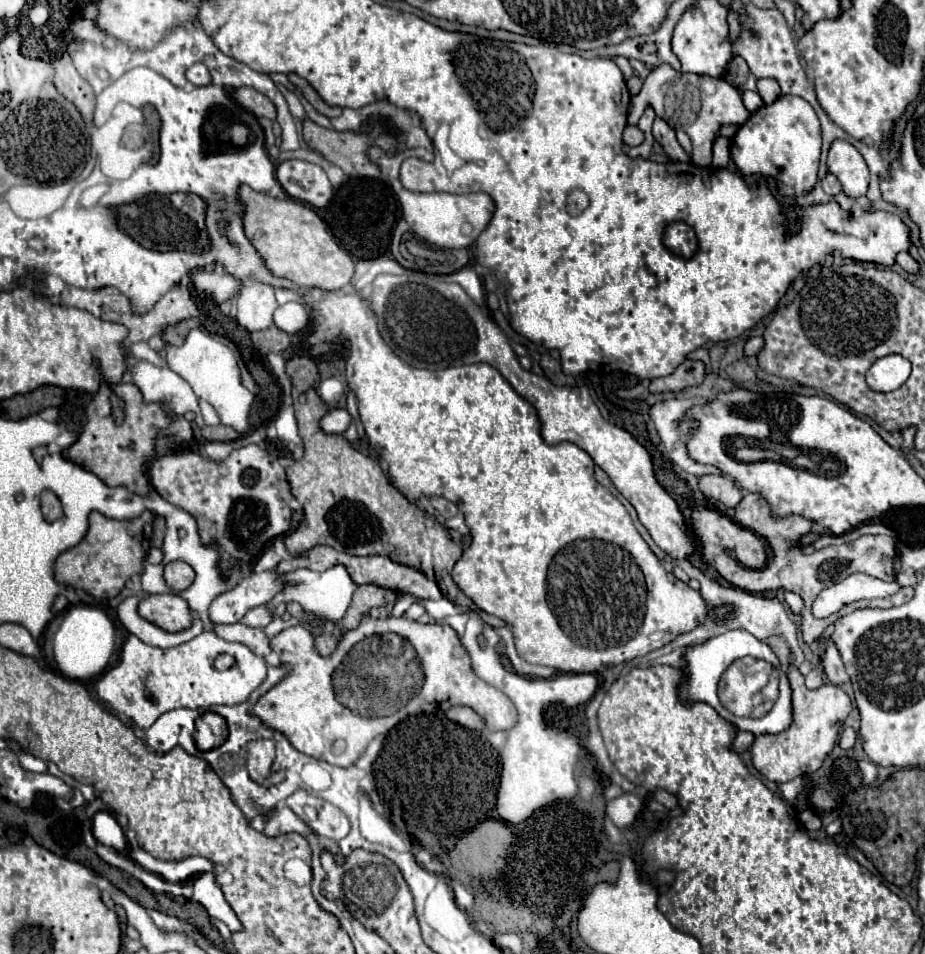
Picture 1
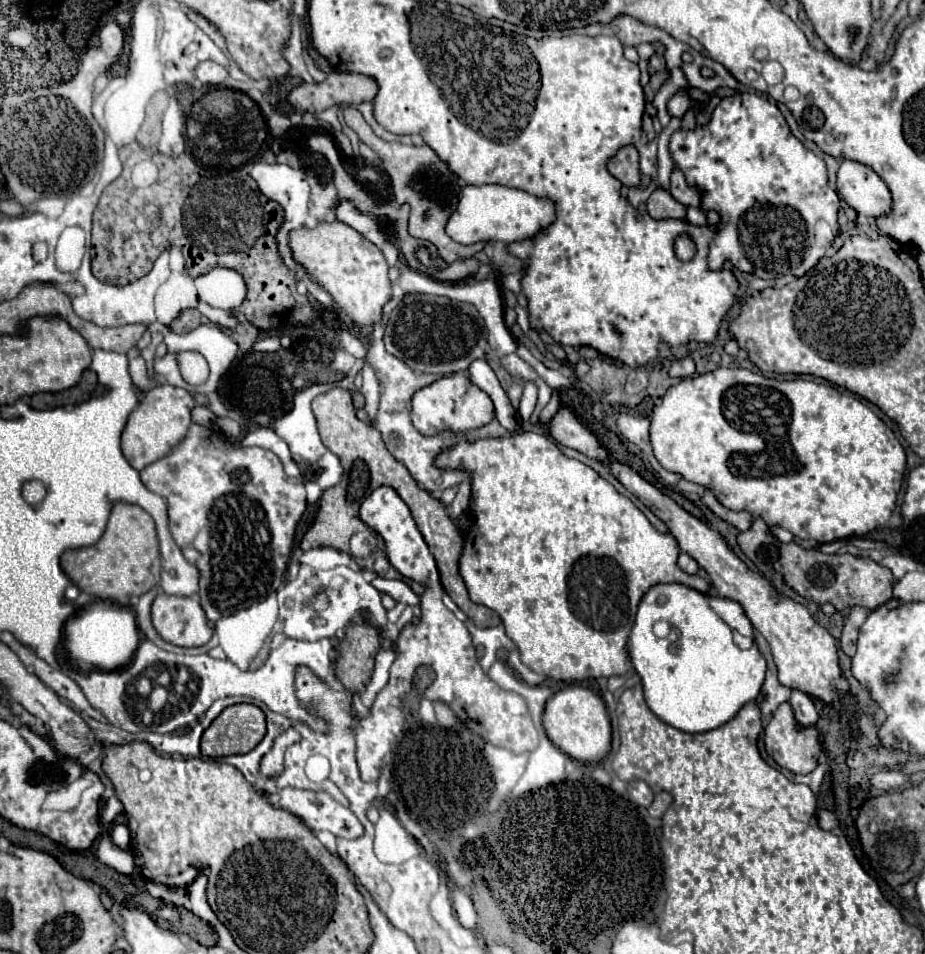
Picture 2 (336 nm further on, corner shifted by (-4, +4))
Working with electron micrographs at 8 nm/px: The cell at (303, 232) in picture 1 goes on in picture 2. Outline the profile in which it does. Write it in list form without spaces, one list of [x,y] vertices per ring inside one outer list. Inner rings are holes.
[[[322,221],[316,227],[292,229],[288,243],[294,261],[306,269],[314,283],[332,295],[334,303],[344,309],[348,317],[362,327],[380,321],[392,285],[388,279],[388,263],[374,243],[342,221]]]

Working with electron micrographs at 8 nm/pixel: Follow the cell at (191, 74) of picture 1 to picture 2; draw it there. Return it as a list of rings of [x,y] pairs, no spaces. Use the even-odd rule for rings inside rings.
[[[202,61],[198,67],[196,67],[196,77],[200,79],[200,83],[204,85],[220,85],[226,77],[228,77],[228,71],[218,65],[218,63],[212,63],[212,61]]]

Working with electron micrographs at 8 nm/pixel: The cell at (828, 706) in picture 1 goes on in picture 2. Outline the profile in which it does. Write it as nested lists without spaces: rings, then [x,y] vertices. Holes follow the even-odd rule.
[[[782,703],[782,705],[774,711],[770,723],[768,723],[766,729],[764,729],[764,745],[766,745],[768,755],[770,755],[780,767],[784,767],[784,769],[788,769],[788,771],[792,771],[792,773],[802,773],[802,775],[806,775],[806,773],[810,773],[810,771],[816,769],[816,765],[818,765],[818,755],[820,755],[820,751],[822,751],[822,745],[820,745],[820,741],[818,741],[818,729],[816,729],[814,725],[808,725],[808,727],[802,727],[802,729],[798,729],[798,725],[800,725],[800,723],[798,723],[796,717],[794,717],[792,705],[790,705],[790,703]]]

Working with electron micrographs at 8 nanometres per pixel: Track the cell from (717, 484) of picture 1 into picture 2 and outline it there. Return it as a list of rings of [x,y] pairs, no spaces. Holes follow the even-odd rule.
[[[710,489],[704,491],[702,501],[708,505],[710,511],[714,511],[720,519],[728,521],[730,525],[734,525],[738,531],[746,531],[746,529],[750,527],[750,523],[752,523],[752,515],[750,515],[748,511],[732,511],[732,509],[726,509],[726,507],[716,499],[716,495],[714,495]]]

